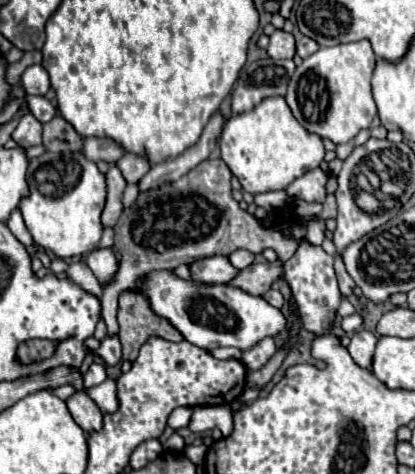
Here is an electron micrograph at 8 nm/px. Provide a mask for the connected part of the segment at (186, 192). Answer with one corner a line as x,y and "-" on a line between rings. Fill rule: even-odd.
206,159
178,181
168,181
158,189
142,191
136,203
122,211
122,217
114,227
114,249
122,255
120,269
112,287
104,289
102,295
102,317
110,335
118,333
116,309
120,293
132,291
138,277
148,271
174,269
182,265
182,259
190,263
214,255
228,257
236,249
262,253
270,247
282,261
288,261
296,253
300,239
292,237
292,211
278,209
276,223
272,227
262,225
254,215
240,209
240,205
234,201
230,177
232,173
222,159

